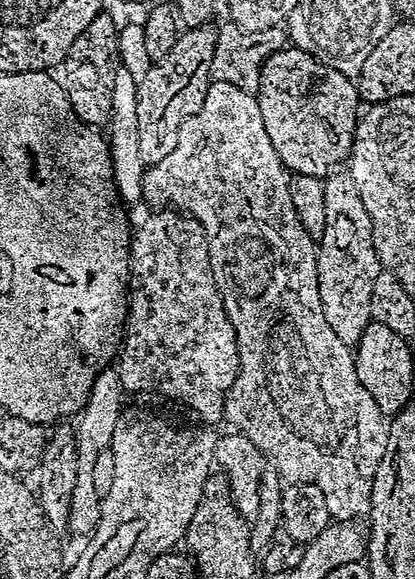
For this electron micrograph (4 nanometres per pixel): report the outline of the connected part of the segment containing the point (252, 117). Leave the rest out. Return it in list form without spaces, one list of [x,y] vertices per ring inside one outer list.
[[[213,80],[207,90],[207,98],[203,98],[203,106],[197,116],[187,118],[179,130],[179,142],[167,158],[148,165],[141,176],[141,196],[150,204],[150,209],[161,210],[168,206],[182,214],[188,214],[203,226],[203,234],[207,238],[207,250],[211,258],[211,274],[215,278],[215,286],[223,298],[223,306],[227,310],[227,318],[235,330],[237,353],[239,354],[239,370],[229,395],[225,398],[224,419],[229,420],[230,429],[236,430],[260,450],[262,456],[276,472],[282,485],[310,484],[316,495],[325,499],[330,521],[353,522],[356,516],[364,517],[369,511],[371,486],[375,478],[375,470],[379,470],[379,462],[383,462],[383,454],[387,446],[386,421],[371,394],[363,390],[357,373],[357,361],[350,345],[339,342],[331,326],[327,326],[327,318],[323,318],[323,302],[319,298],[319,278],[317,277],[318,245],[310,238],[299,222],[299,216],[292,205],[288,189],[290,173],[285,163],[279,158],[275,146],[271,146],[271,137],[267,135],[267,126],[263,126],[263,114],[259,114],[259,102],[256,95],[247,90],[239,90],[239,86],[231,86],[231,82]]]

